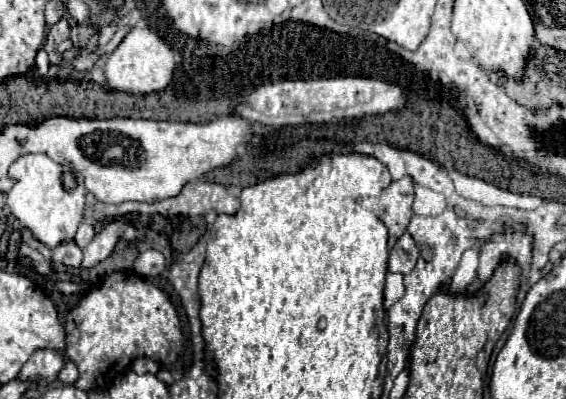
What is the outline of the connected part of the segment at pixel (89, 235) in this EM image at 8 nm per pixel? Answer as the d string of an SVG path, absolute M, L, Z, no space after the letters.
M83 221L81 225L79 225L79 229L77 229L77 235L75 235L75 243L83 249L91 239L95 237L95 227L91 225L91 223L87 223L87 221Z

